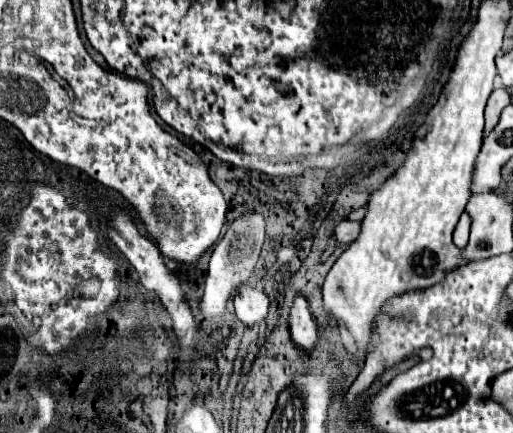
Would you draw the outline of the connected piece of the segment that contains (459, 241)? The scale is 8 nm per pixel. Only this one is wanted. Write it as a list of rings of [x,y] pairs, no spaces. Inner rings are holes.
[[[461,214],[461,220],[453,232],[453,242],[457,248],[465,248],[467,240],[469,240],[469,216]]]

